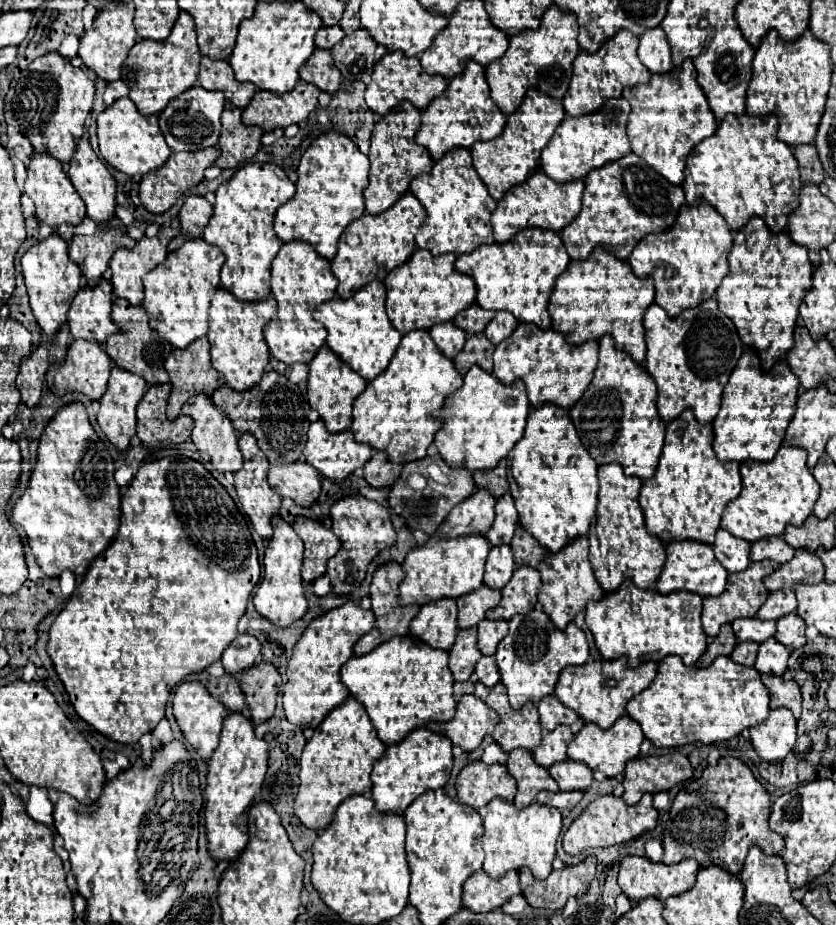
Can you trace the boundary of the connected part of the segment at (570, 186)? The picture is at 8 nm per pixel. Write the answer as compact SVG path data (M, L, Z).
M543 171L533 173L525 183L519 183L511 187L503 199L497 201L497 207L491 215L493 235L497 243L505 243L507 239L513 239L515 233L523 227L543 227L561 231L571 219L581 211L581 195L583 195L583 181L567 181L567 183L555 183L549 179Z

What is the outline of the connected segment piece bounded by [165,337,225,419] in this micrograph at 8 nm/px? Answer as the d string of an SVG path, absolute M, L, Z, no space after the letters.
M197 339L183 351L173 349L165 359L165 369L171 377L171 397L167 403L167 417L175 419L181 413L183 403L195 393L213 393L225 383L223 375L211 367L209 341Z

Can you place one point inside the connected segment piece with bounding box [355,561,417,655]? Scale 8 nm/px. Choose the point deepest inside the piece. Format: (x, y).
(390, 619)

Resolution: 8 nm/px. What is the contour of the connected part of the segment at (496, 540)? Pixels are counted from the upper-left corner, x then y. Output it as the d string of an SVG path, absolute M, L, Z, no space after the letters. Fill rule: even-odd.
M507 493L503 499L497 499L495 505L495 521L491 529L487 531L487 539L491 545L501 545L501 543L511 543L511 537L515 533L515 527L519 523L517 511L515 511L515 501L511 499L511 493Z

